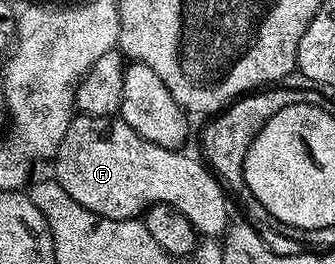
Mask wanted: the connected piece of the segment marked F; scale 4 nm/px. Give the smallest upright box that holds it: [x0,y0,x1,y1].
[52,115,231,237]

